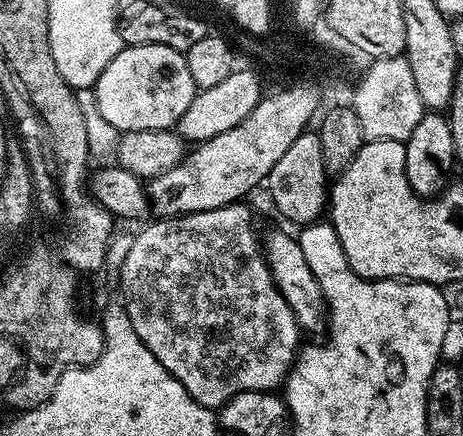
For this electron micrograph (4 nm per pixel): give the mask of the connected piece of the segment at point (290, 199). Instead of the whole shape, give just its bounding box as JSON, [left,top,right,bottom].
[266,132,330,224]

